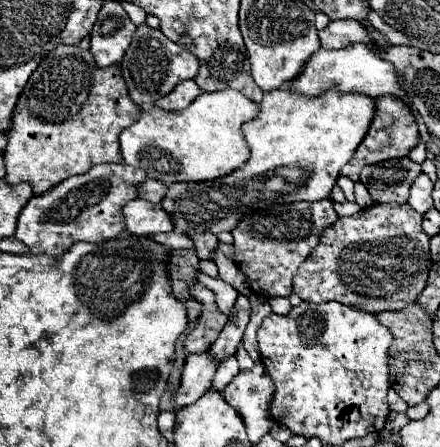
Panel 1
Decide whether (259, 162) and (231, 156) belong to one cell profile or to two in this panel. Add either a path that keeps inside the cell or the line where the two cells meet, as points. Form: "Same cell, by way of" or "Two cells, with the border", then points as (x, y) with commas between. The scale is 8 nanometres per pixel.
Two cells, with the border (217, 180), (223, 178), (223, 176), (233, 174), (235, 170), (239, 170), (249, 161), (250, 148), (245, 140), (243, 131)

